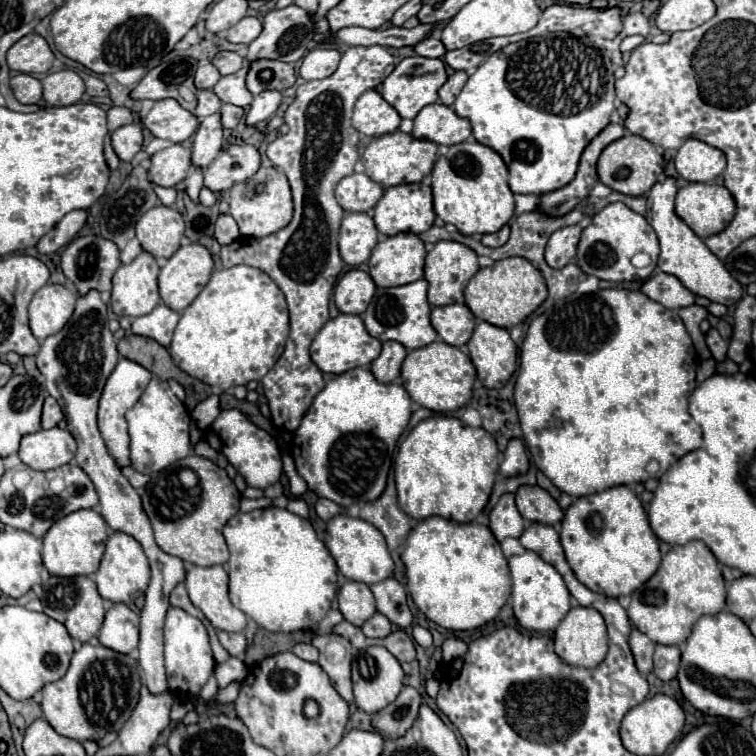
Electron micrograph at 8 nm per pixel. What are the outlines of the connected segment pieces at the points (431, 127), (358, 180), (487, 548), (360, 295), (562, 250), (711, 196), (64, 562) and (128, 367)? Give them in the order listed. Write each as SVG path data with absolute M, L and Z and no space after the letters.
M431 103L413 119L413 135L439 145L457 145L471 135L471 123L469 119L459 117L451 107Z
M365 173L343 177L335 189L337 203L345 211L369 211L383 195L383 187L369 179Z
M427 517L411 529L401 561L415 607L451 631L469 631L489 623L511 595L511 575L501 545L489 527L479 523L461 525L443 517Z
M351 269L337 281L333 299L341 313L361 315L373 295L375 295L375 283L369 277L369 273Z
M579 225L557 229L551 235L551 239L545 247L547 265L553 267L553 269L563 269L569 261L573 261L579 237L581 237L581 227Z
M689 183L677 193L675 213L703 239L721 233L731 223L735 201L723 185Z
M81 509L65 515L43 537L43 565L51 575L57 577L79 577L93 575L99 567L101 555L107 543L107 525L95 509Z
M121 359L115 367L115 371L109 375L107 383L105 383L105 389L103 389L103 395L101 395L101 401L99 401L99 431L105 439L105 445L107 445L107 451L109 455L115 459L117 467L129 467L131 465L131 459L129 459L129 433L127 433L127 421L125 421L125 411L131 409L139 395L143 393L143 389L147 387L147 383L151 381L151 373L141 367L139 363L133 363L129 359Z

